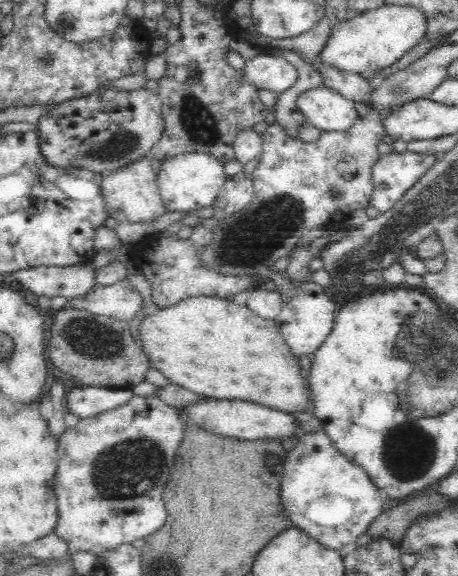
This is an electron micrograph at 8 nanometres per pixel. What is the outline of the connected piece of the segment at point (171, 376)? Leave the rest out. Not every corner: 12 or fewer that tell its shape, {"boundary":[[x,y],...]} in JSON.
{"boundary":[[217,296],[144,317],[135,342],[202,398],[310,409],[275,320]]}

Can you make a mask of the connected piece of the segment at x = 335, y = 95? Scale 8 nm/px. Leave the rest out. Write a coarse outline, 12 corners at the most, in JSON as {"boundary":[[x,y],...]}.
{"boundary":[[324,84],[296,104],[312,125],[348,132],[354,102]]}

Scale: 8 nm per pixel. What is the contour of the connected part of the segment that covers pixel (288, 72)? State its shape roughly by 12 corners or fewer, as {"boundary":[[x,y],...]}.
{"boundary":[[278,54],[244,62],[246,82],[258,90],[284,92],[296,67]]}

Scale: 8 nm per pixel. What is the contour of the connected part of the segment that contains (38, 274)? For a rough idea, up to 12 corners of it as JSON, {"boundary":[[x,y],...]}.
{"boundary":[[92,261],[14,271],[38,296],[82,296],[95,284]]}

